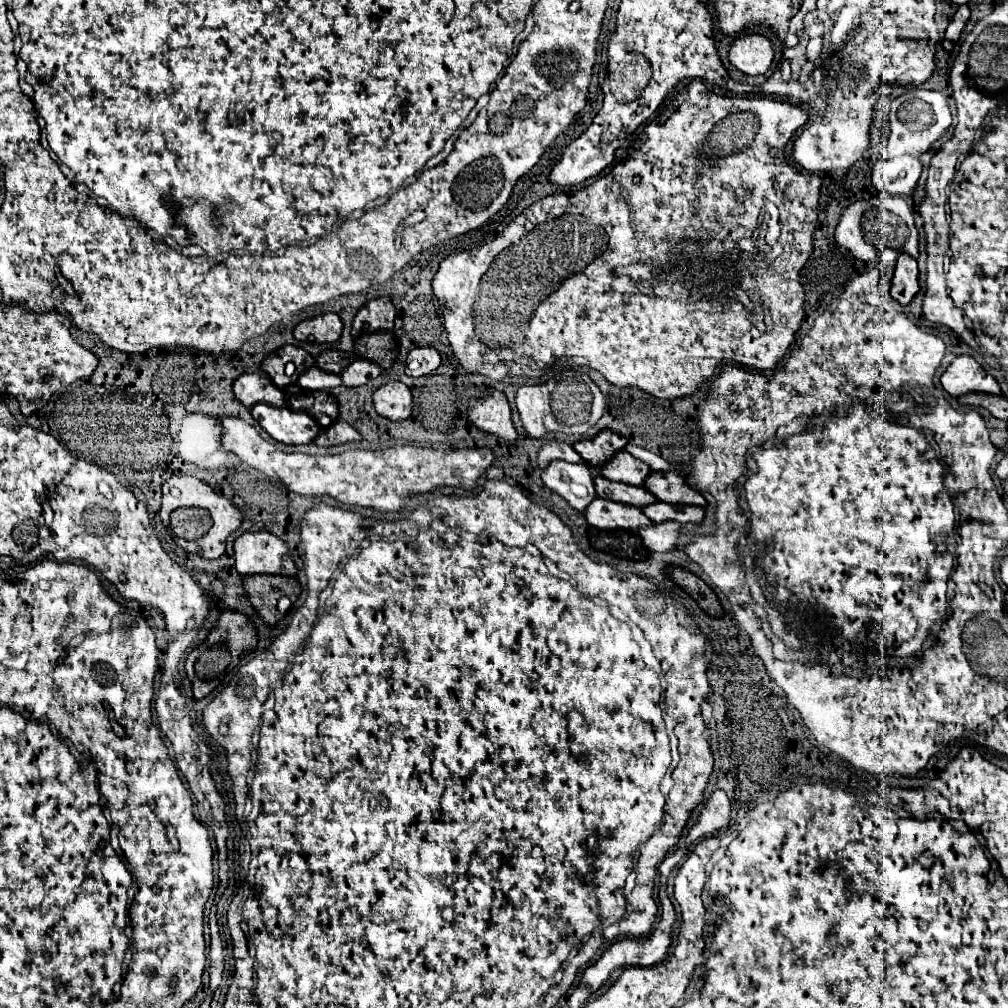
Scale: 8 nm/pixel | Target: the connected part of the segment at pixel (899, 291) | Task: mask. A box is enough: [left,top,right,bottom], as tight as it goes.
[891,254,919,306]

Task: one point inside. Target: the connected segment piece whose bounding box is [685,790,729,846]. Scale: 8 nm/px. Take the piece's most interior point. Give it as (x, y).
(715, 814)

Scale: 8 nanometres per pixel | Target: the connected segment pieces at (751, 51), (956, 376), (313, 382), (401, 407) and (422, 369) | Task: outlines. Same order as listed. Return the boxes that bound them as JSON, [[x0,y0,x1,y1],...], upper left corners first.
[[729,36,773,74],[941,356,1001,396],[297,366,341,390],[373,382,411,420],[405,348,441,377]]

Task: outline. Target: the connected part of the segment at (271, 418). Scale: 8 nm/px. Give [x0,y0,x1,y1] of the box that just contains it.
[251,402,321,444]

